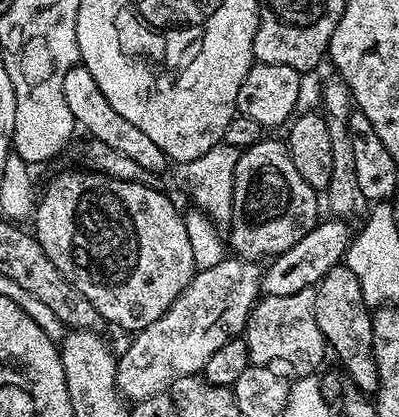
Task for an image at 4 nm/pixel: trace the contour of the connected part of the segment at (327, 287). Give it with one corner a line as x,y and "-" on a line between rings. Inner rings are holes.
344,263
331,267
315,286
315,323
323,331
325,344
341,360
349,375
352,388
366,395
376,394
379,387
379,367
373,358
373,313
363,299
363,287

